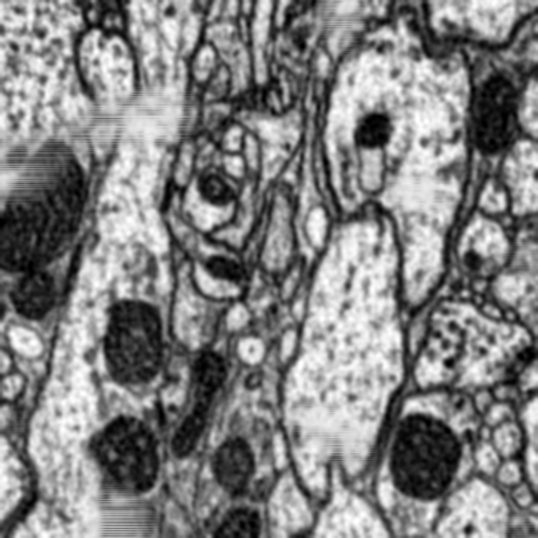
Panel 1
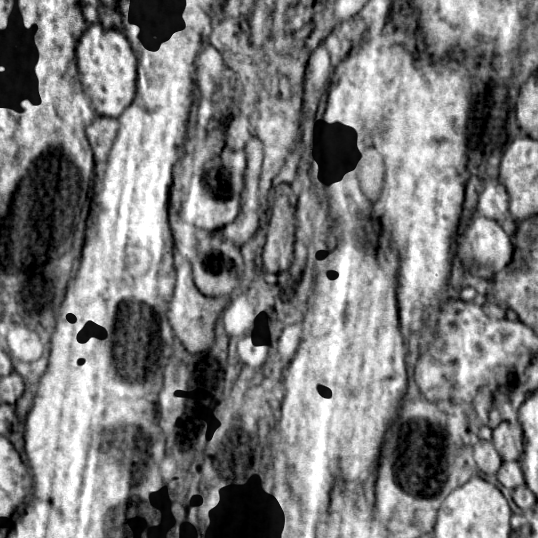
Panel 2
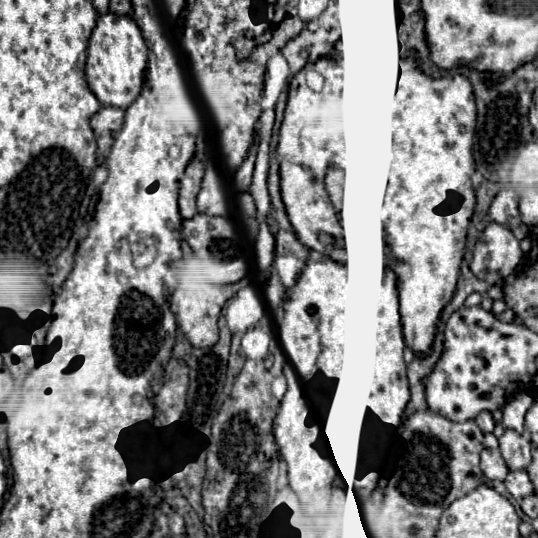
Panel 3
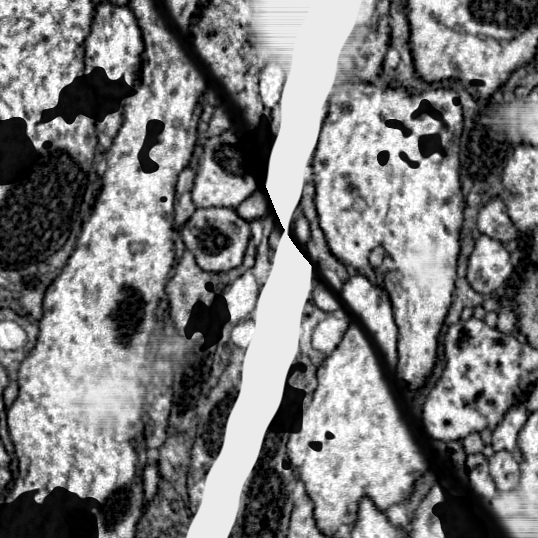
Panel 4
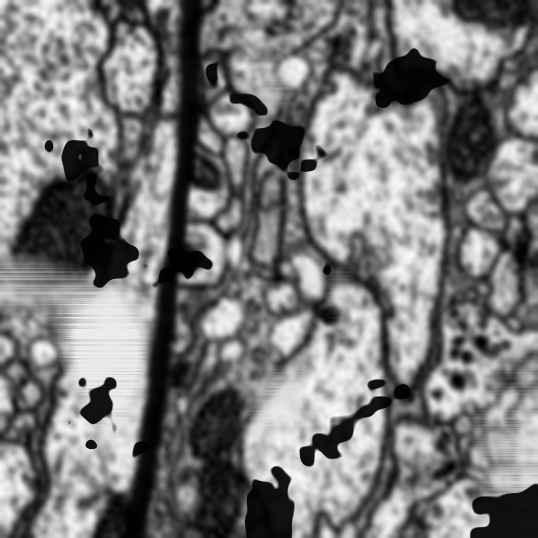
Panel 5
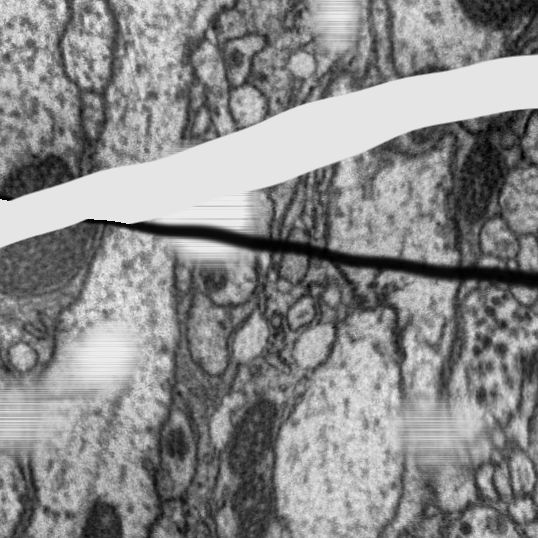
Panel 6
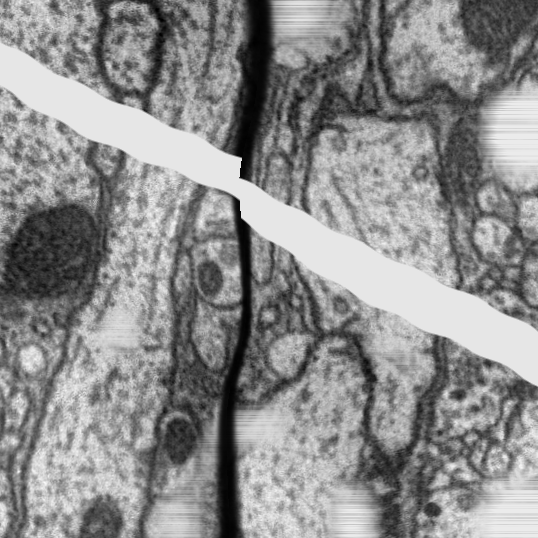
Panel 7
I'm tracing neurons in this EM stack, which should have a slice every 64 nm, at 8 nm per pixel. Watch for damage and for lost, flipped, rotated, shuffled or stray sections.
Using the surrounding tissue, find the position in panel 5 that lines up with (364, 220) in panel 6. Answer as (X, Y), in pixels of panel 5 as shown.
(341, 169)

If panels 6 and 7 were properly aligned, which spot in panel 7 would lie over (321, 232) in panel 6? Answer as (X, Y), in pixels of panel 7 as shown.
(299, 160)

